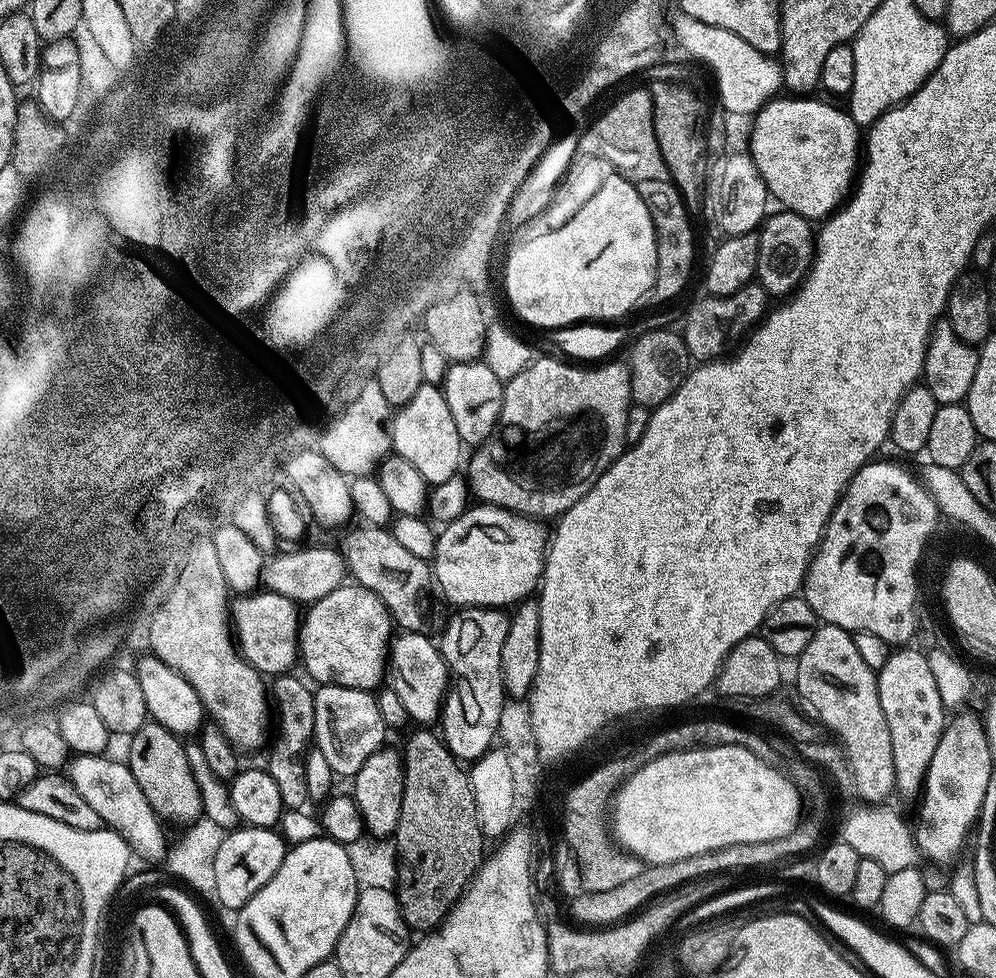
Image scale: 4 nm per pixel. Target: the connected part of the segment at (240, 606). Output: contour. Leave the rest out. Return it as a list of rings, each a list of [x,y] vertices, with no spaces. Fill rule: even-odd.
[[[269,590],[257,594],[244,594],[231,605],[234,619],[234,634],[244,659],[254,665],[265,677],[275,678],[293,671],[297,667],[300,651],[300,628],[302,612],[297,602],[280,593]]]

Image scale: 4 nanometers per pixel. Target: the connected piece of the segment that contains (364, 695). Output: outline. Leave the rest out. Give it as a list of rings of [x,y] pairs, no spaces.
[[[322,684],[315,689],[314,744],[337,777],[355,777],[362,762],[366,762],[366,758],[370,758],[370,754],[377,752],[385,743],[384,734],[386,734],[386,727],[379,710],[379,702],[371,691],[363,688],[347,688],[337,684]]]

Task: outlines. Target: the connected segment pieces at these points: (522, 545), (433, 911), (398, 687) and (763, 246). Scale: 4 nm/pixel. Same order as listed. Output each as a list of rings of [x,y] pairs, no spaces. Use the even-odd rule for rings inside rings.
[[[477,503],[468,507],[454,522],[443,525],[437,535],[434,580],[442,596],[455,606],[516,606],[539,589],[548,555],[550,528],[544,525],[547,523],[543,519],[522,516],[515,510],[507,512],[506,509],[495,504]]]
[[[418,730],[408,742],[405,748],[402,748],[402,755],[404,757],[404,793],[402,794],[402,810],[400,817],[396,823],[396,830],[394,833],[394,847],[398,857],[398,887],[395,889],[396,897],[400,900],[400,909],[404,915],[404,921],[408,923],[409,929],[415,930],[417,933],[424,934],[429,930],[436,928],[437,925],[444,921],[456,901],[460,899],[460,895],[464,893],[465,888],[468,887],[469,881],[476,875],[477,869],[480,868],[481,863],[486,855],[486,839],[482,830],[478,826],[478,814],[475,813],[474,794],[471,790],[471,782],[469,780],[469,773],[466,771],[465,765],[457,760],[452,755],[452,751],[444,743],[439,735],[436,736],[432,730]]]
[[[404,630],[399,633],[399,636],[393,641],[393,644],[391,645],[391,648],[390,648],[390,664],[391,664],[391,667],[393,666],[396,667],[396,677],[393,678],[392,682],[390,680],[390,688],[393,691],[395,691],[398,698],[401,699],[402,705],[406,708],[406,710],[408,711],[409,717],[411,717],[413,721],[416,722],[417,720],[417,722],[420,723],[418,724],[420,726],[432,726],[432,723],[434,723],[436,719],[437,719],[436,723],[441,719],[442,709],[445,707],[445,704],[446,704],[446,699],[444,700],[444,695],[447,694],[448,688],[450,692],[450,673],[448,670],[448,664],[444,660],[444,655],[441,654],[439,647],[437,647],[437,645],[434,643],[434,640],[431,640],[431,638],[428,637],[428,634],[425,634],[424,632],[410,632],[410,631]]]
[[[780,210],[777,216],[765,219],[758,235],[760,245],[756,255],[755,279],[769,297],[791,297],[809,278],[814,265],[814,228],[796,212]]]

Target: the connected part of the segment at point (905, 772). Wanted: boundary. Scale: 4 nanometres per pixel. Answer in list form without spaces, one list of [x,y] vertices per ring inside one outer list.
[[[897,647],[876,677],[882,714],[886,714],[886,726],[890,726],[894,788],[897,793],[905,792],[908,796],[925,787],[928,767],[934,758],[934,750],[938,750],[946,723],[946,702],[938,690],[938,682],[934,682],[927,655],[912,647]]]

